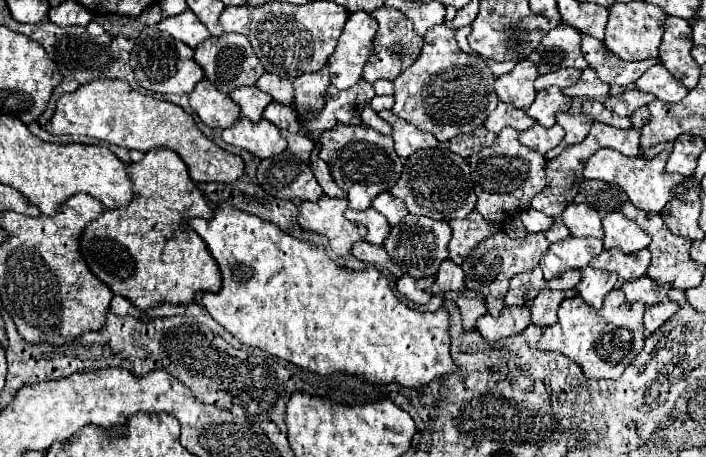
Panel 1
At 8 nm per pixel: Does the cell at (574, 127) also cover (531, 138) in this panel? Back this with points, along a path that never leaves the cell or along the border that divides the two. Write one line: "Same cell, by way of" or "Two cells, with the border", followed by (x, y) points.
Two cells, with the border (546, 156), (548, 152), (551, 152), (551, 149), (559, 145), (565, 136), (565, 130), (556, 122)

